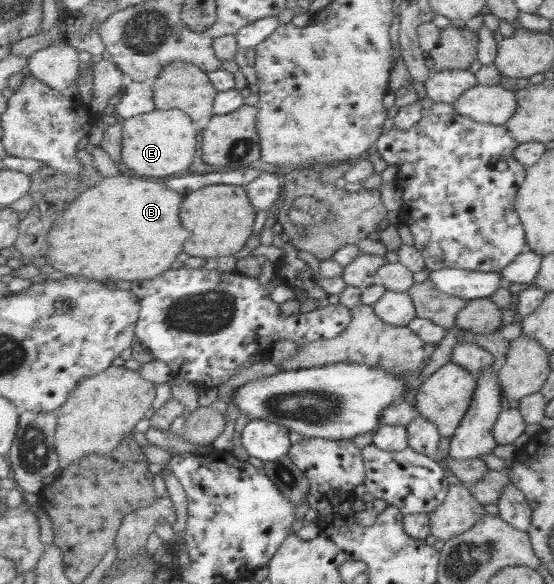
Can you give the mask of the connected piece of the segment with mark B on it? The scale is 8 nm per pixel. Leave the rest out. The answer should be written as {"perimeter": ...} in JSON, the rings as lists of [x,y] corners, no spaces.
{"perimeter":[[[131,172],[104,178],[94,189],[78,197],[78,201],[74,201],[70,209],[55,221],[49,235],[52,251],[47,257],[48,264],[70,276],[86,276],[110,284],[118,280],[133,283],[158,277],[172,269],[178,255],[184,253],[184,243],[192,237],[192,232],[185,228],[180,217],[182,203],[184,197],[178,191],[168,189],[164,183],[150,179],[144,181],[142,176]]]}

